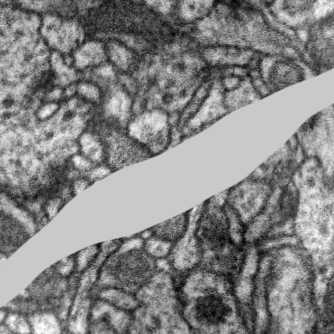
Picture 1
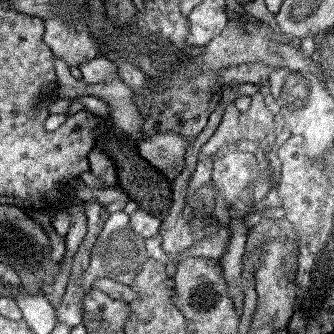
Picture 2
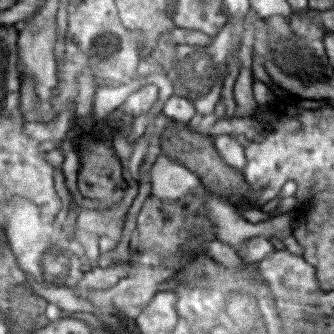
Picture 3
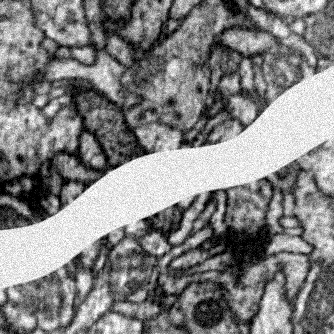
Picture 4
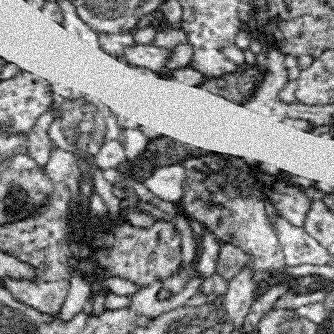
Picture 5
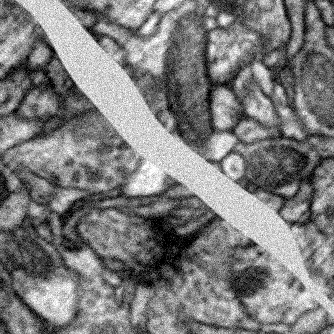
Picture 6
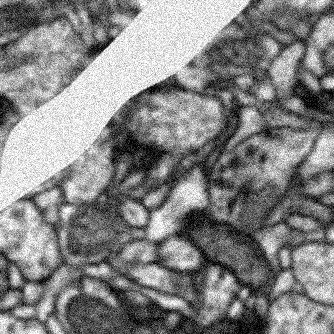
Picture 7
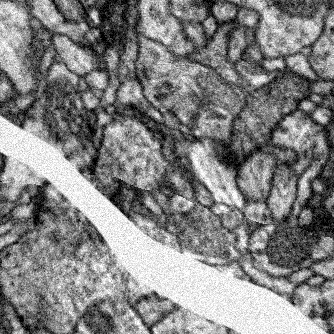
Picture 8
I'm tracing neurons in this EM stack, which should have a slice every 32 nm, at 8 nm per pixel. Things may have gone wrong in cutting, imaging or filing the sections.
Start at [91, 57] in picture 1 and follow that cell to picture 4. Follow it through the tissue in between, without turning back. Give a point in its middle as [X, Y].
[85, 55]

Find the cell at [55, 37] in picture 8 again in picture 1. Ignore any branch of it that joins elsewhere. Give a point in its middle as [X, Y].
[221, 56]

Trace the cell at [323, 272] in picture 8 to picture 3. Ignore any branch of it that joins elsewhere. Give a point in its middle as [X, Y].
[304, 26]

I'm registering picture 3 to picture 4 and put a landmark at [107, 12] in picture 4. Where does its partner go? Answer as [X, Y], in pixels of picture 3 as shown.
[248, 296]

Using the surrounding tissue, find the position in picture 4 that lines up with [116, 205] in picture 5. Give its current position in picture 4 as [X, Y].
[205, 231]

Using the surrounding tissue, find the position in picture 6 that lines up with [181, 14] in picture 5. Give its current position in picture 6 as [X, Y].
[272, 53]

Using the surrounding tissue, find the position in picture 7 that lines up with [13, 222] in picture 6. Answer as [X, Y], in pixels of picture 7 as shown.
[275, 70]

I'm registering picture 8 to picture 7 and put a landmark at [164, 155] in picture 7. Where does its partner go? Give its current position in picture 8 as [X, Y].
[164, 179]

